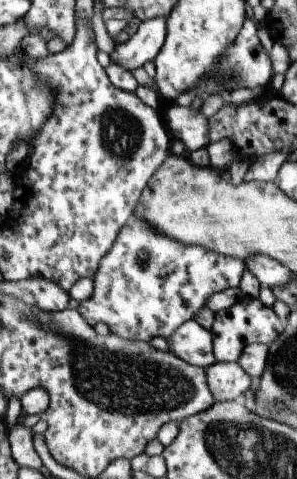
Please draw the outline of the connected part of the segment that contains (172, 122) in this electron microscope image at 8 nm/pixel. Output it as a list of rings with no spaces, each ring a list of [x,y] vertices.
[[[171,103],[167,109],[162,111],[162,119],[176,140],[184,145],[185,155],[208,145],[209,118],[204,118],[199,110],[192,110],[191,107],[183,107]]]

